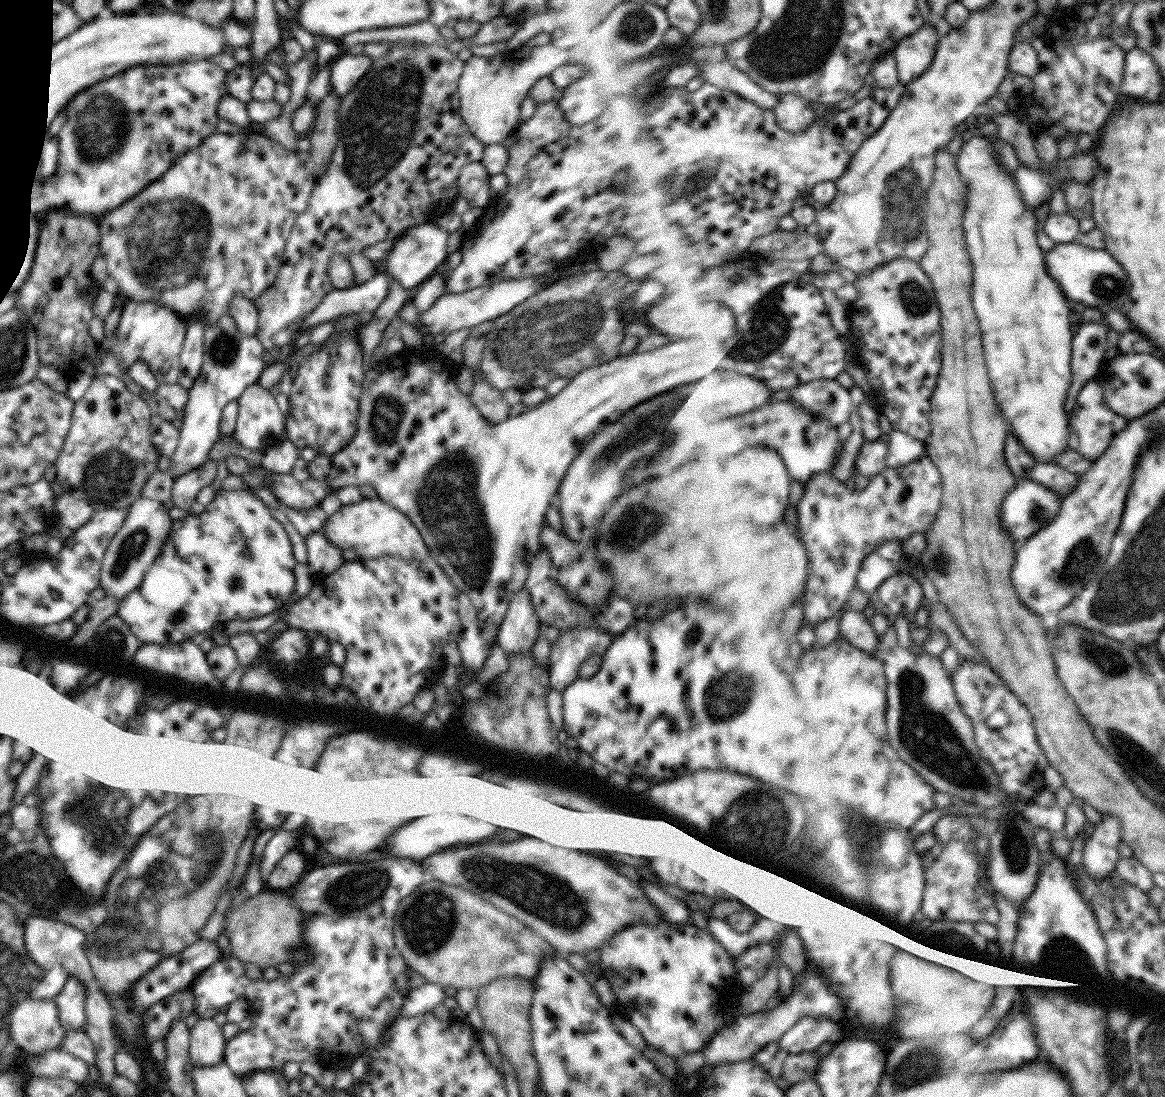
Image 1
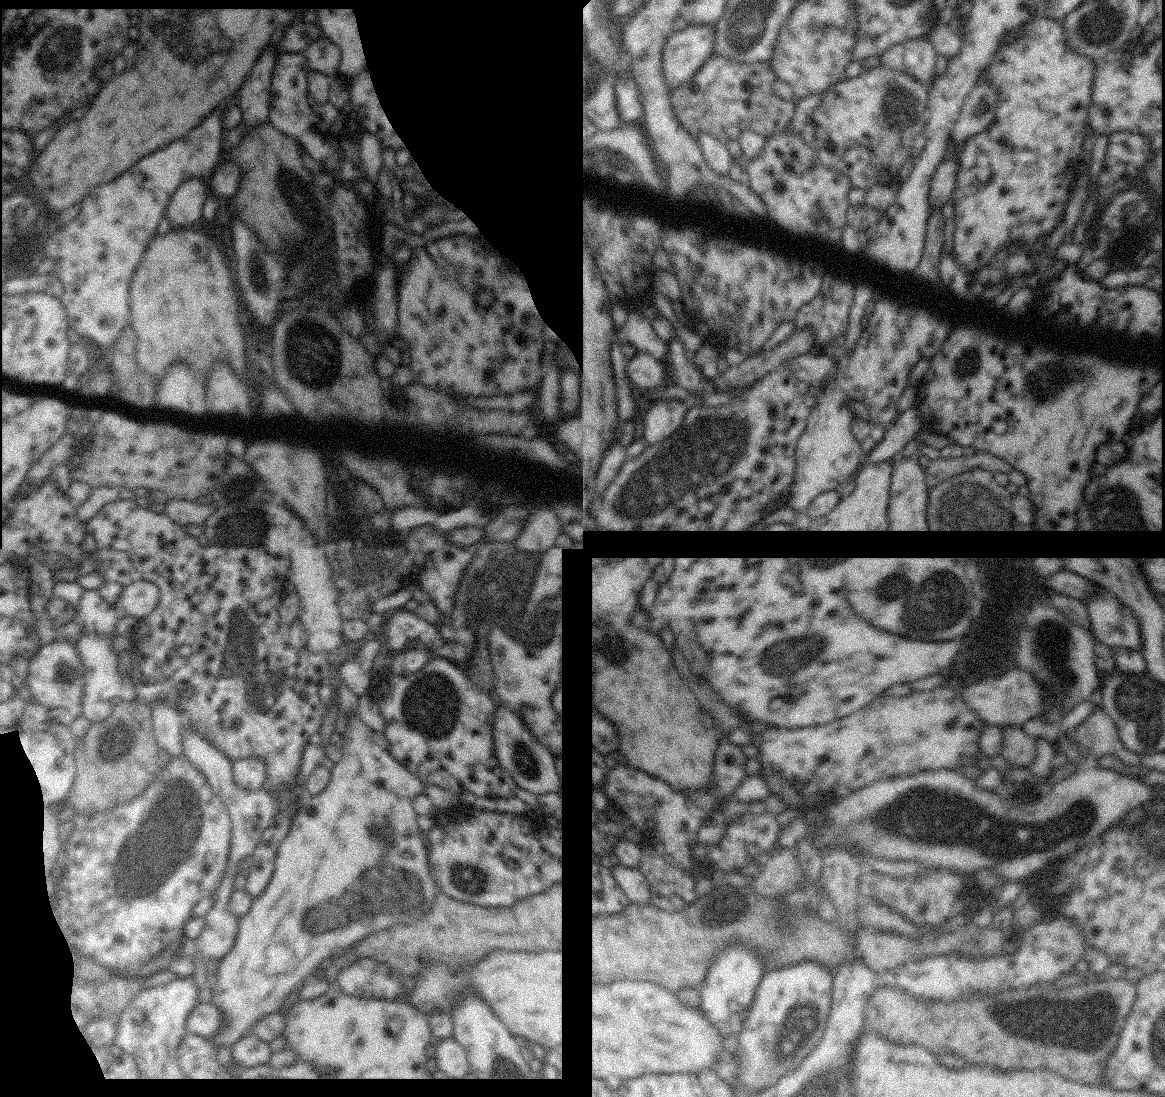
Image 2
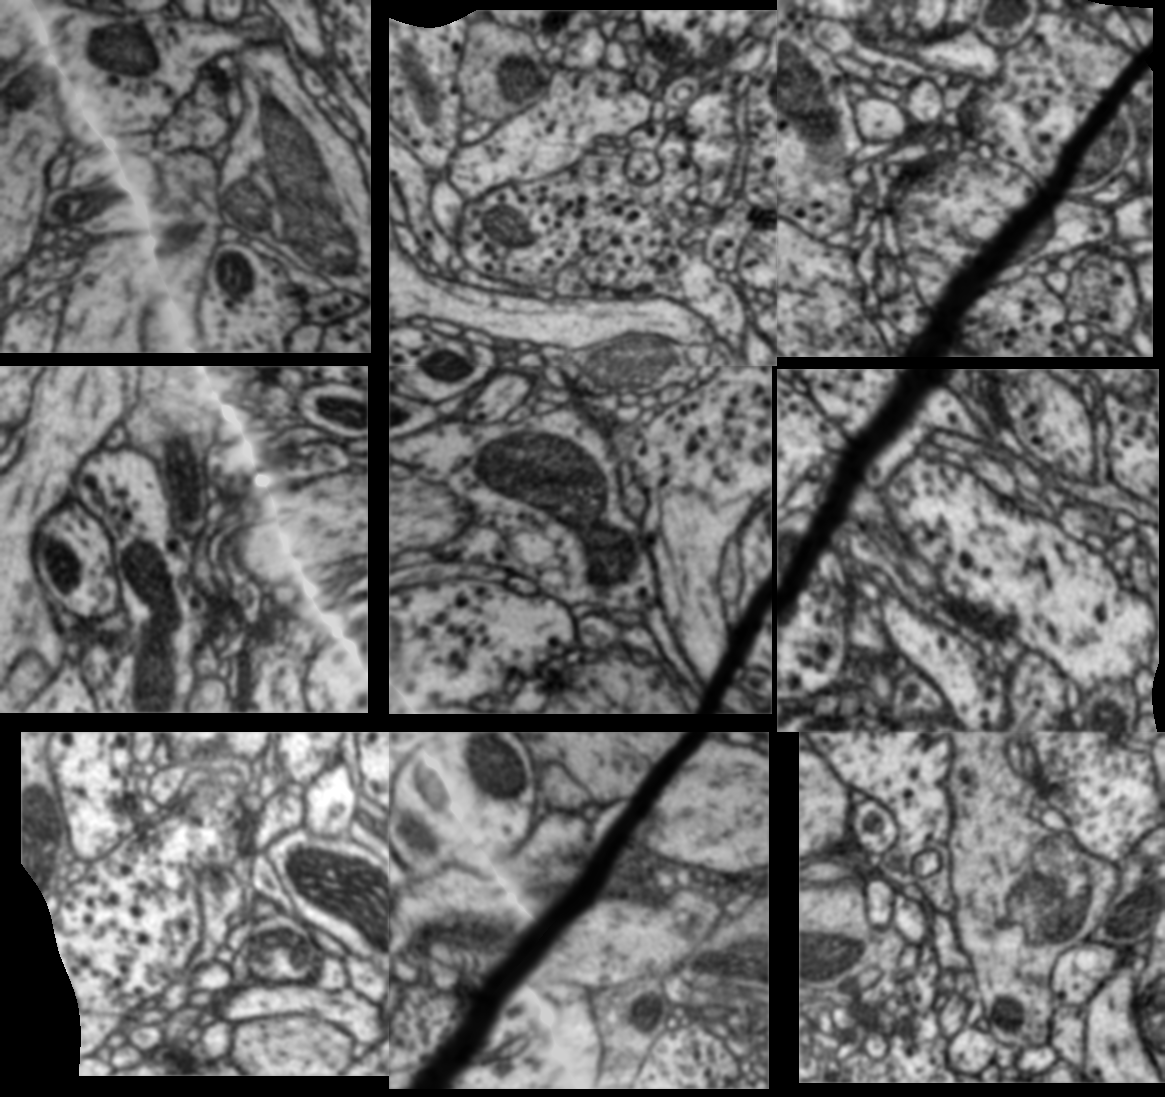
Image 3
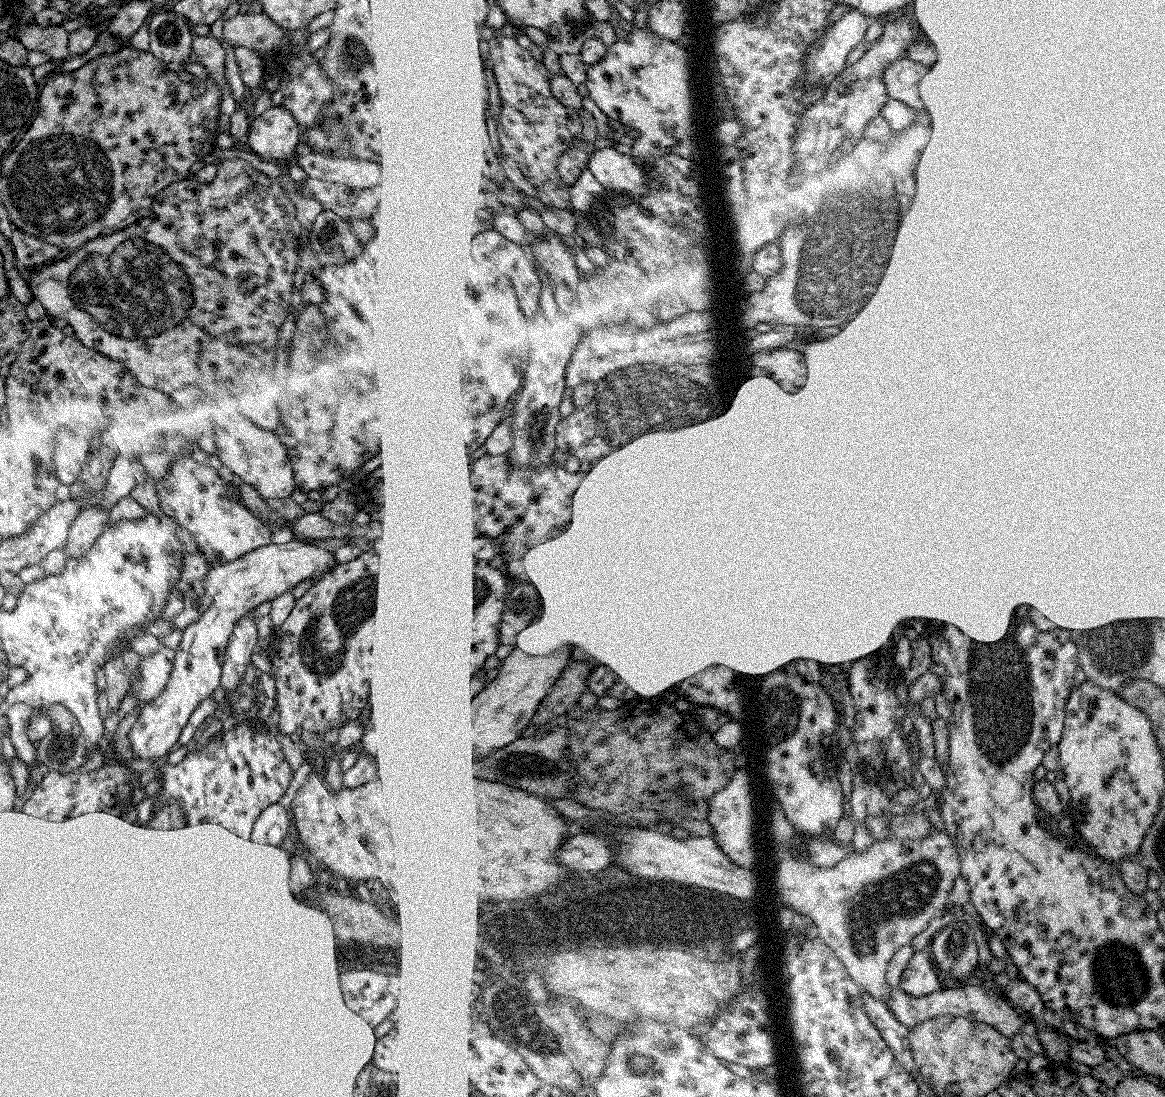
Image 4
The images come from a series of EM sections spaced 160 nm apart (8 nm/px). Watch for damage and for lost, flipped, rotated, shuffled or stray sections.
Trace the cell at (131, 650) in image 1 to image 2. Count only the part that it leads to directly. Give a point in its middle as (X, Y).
(1095, 30)

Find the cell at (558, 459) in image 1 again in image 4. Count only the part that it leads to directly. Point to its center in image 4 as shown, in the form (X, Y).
(552, 522)

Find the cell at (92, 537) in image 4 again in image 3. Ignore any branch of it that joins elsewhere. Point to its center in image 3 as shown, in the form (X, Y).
(996, 475)

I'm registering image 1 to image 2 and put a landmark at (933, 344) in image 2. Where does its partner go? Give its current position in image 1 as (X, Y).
(347, 407)

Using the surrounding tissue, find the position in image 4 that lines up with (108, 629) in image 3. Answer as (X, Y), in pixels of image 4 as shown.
(1046, 638)

